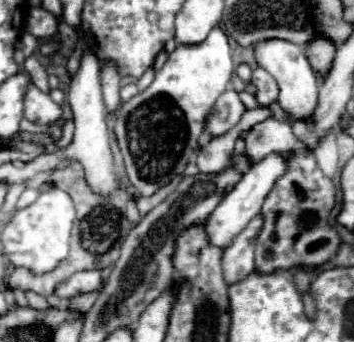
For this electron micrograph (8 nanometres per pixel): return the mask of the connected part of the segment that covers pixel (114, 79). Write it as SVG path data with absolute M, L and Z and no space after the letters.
M107 63L101 71L101 89L103 89L103 101L109 113L117 111L121 105L121 97L119 97L119 71L113 63Z

